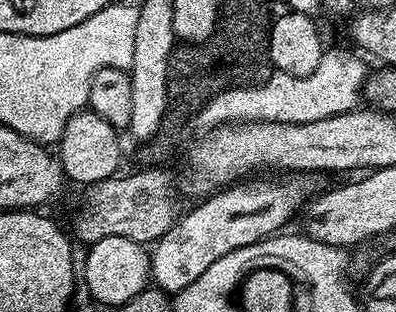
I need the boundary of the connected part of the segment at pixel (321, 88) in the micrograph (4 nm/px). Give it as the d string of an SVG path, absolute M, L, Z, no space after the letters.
M327 50L316 73L308 77L292 77L281 73L248 87L233 86L228 91L220 91L211 97L197 112L196 118L206 129L217 129L223 125L244 123L311 123L324 117L343 115L359 106L367 82L366 67L354 55L342 51Z

